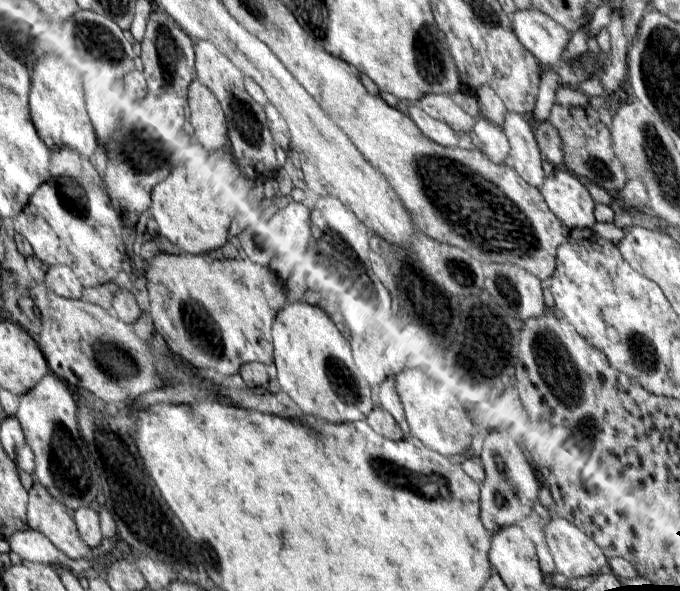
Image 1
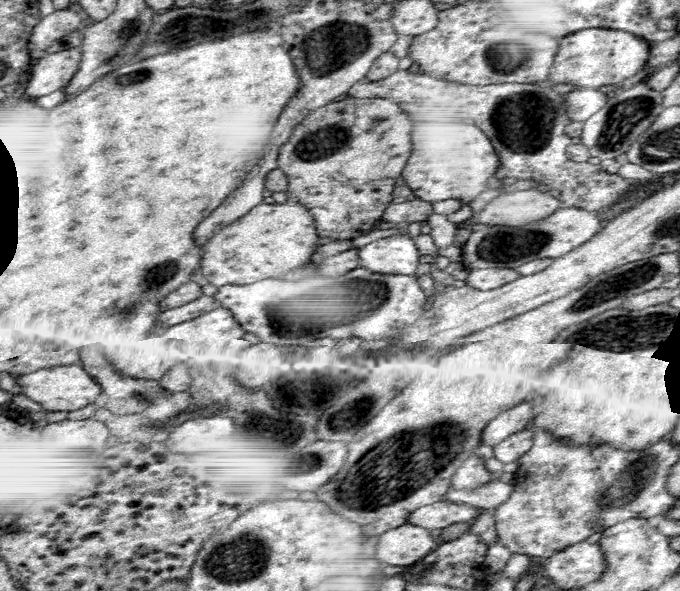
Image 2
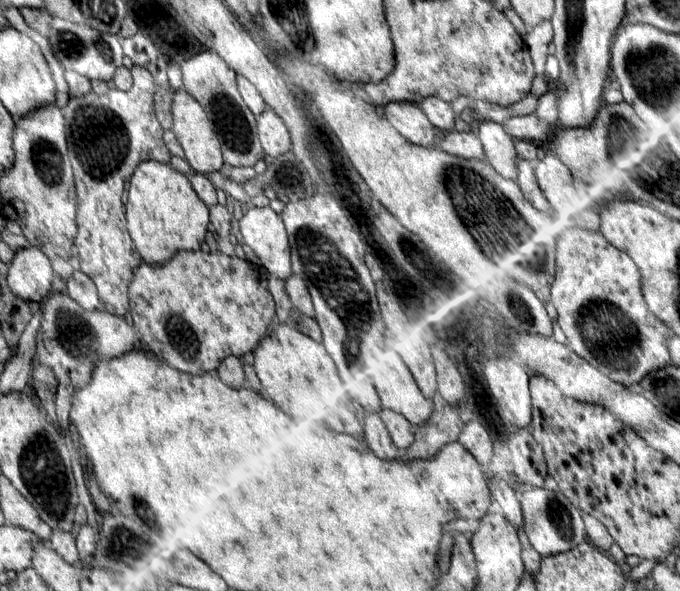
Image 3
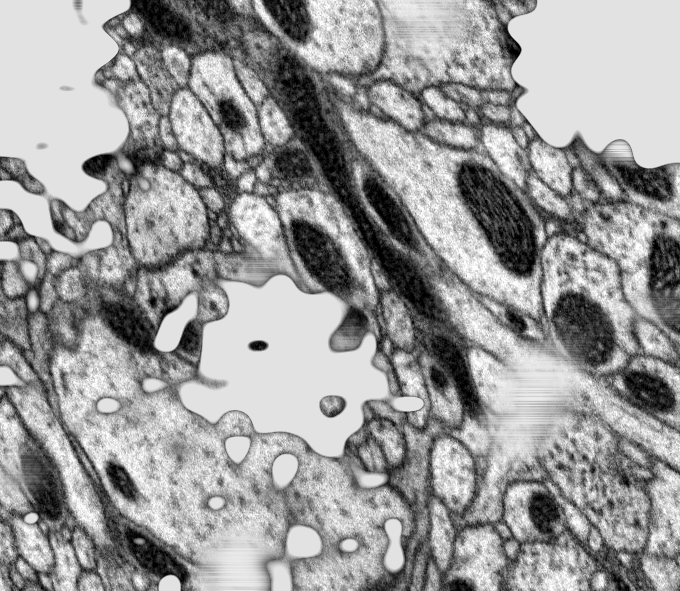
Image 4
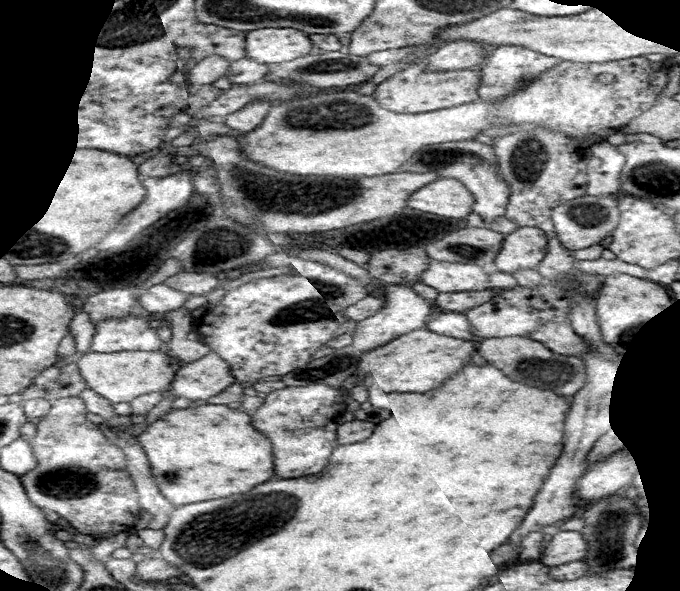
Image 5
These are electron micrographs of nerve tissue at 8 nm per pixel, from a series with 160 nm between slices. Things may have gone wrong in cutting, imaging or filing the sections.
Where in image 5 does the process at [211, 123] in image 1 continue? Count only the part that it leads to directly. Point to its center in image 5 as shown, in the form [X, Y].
[120, 376]

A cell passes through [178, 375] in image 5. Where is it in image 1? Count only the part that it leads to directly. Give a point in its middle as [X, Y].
[288, 233]

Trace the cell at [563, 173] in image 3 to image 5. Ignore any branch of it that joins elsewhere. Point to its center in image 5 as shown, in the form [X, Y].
[273, 45]

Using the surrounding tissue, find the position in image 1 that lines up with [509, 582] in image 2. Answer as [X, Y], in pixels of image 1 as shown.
[572, 76]

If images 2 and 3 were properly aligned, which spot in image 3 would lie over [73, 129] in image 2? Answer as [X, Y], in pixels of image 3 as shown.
[249, 570]

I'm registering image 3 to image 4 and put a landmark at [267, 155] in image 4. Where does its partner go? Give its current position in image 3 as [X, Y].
[261, 160]

